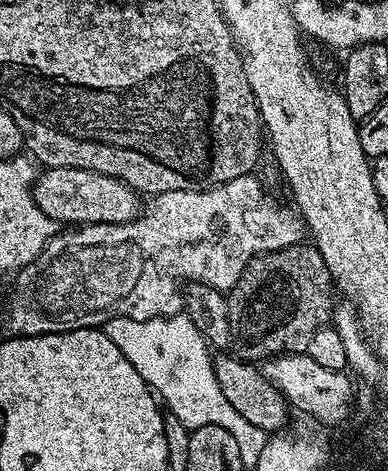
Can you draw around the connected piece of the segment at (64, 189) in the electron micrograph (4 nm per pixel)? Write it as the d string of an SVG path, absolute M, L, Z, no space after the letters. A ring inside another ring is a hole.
M76 167L43 168L34 182L34 202L48 219L62 227L99 225L100 223L128 223L139 216L140 194L118 177L100 175Z

